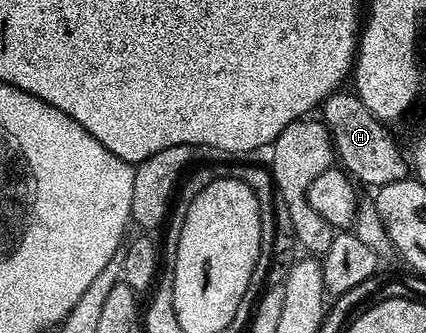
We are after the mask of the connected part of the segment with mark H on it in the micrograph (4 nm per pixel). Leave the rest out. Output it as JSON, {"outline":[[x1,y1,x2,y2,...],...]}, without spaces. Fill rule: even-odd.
{"outline":[[341,89,332,92,329,99,322,104,322,122,332,135,332,143,336,146,336,159,339,166,357,184,365,183,371,189,379,189,394,181,409,178,410,163,406,151,396,144,394,136,388,132,389,124,383,119,374,117,366,105,351,90]]}

